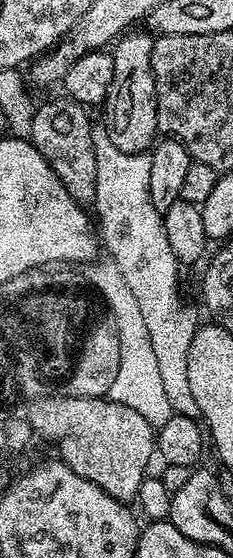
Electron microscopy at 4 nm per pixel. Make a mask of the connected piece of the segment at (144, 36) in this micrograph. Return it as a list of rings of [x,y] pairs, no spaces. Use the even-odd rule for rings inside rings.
[[[132,30],[115,41],[111,49],[114,58],[114,82],[110,82],[108,99],[102,105],[103,127],[108,129],[110,142],[126,154],[147,153],[158,140],[156,117],[156,83],[152,69],[153,37],[147,31]]]

